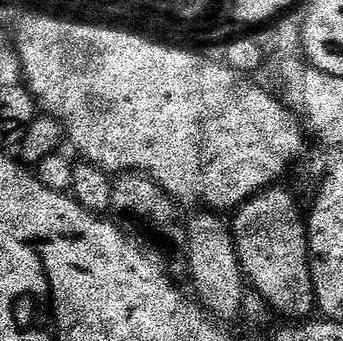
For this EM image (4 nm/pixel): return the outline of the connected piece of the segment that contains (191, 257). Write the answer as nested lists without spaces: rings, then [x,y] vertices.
[[[195,212],[192,214],[195,215],[188,222],[186,219],[185,222],[185,238],[187,234],[187,270],[191,273],[192,284],[195,285],[194,297],[199,305],[216,319],[238,319],[245,291],[245,275],[239,263],[239,253],[235,247],[235,235],[232,227],[229,225],[228,219],[227,222],[223,219],[226,217],[220,216],[215,212]]]

